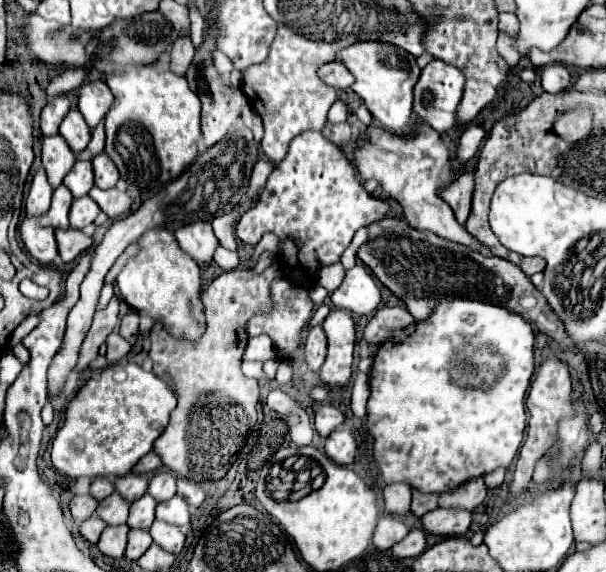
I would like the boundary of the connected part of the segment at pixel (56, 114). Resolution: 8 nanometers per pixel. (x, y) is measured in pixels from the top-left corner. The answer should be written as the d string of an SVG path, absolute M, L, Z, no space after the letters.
M54 97L48 101L48 105L42 109L42 133L44 133L44 137L58 135L58 127L68 111L70 111L70 101L66 97Z

